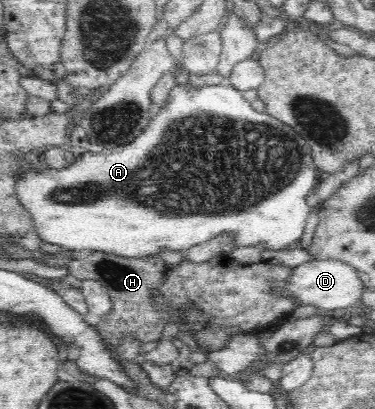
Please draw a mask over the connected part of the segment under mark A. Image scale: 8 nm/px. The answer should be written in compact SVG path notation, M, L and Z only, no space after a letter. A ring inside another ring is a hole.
M181 62L177 63L173 70L175 70L177 85L167 95L162 108L156 109L152 118L149 119L149 125L147 125L147 129L144 129L145 133L139 135L135 141L127 145L121 145L121 147L115 147L111 151L101 151L101 153L93 153L93 155L86 153L85 150L83 157L77 154L73 165L71 164L66 168L45 169L45 173L29 171L29 173L25 173L21 177L21 181L17 183L17 199L33 216L34 232L37 233L43 242L55 244L64 250L75 251L79 254L86 251L107 251L121 257L155 257L155 254L159 254L159 251L164 249L171 251L189 250L191 247L215 239L217 236L230 233L236 236L234 248L263 245L265 250L283 251L289 245L293 245L293 243L301 240L307 218L311 215L311 211L313 211L305 198L319 185L317 166L315 161L313 161L313 155L311 155L311 149L308 148L308 143L301 139L299 135L295 135L295 131L291 127L287 127L285 123L281 123L279 119L275 119L275 117L267 115L267 113L257 113L251 106L251 102L245 99L235 87L221 83L213 86L204 85L202 88L190 88L188 77L191 73ZM271 137L273 137L273 141L277 141L277 151L271 149Z

